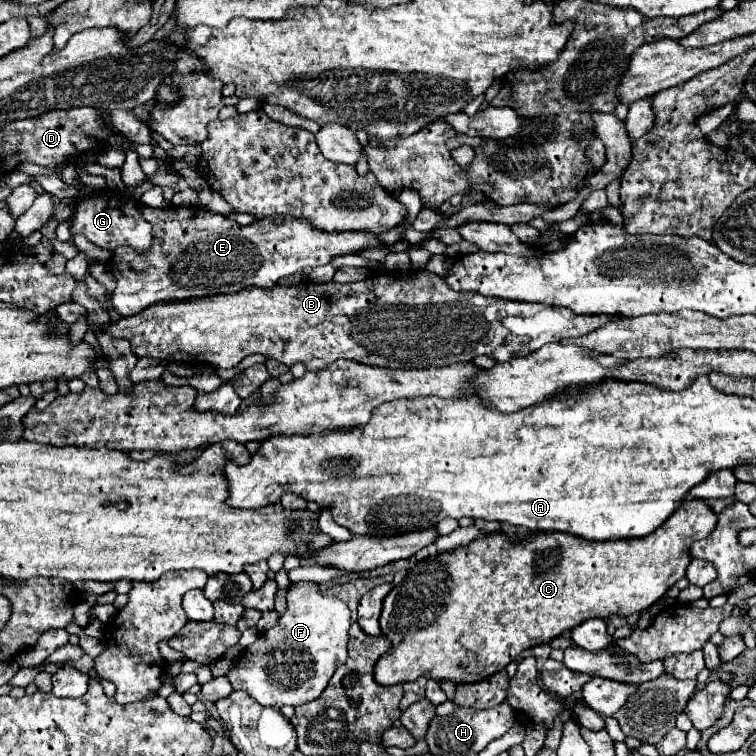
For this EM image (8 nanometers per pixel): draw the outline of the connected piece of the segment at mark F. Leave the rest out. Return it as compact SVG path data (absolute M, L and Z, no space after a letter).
M296 582L290 586L286 602L288 610L278 624L262 632L228 672L234 690L244 690L256 702L272 708L302 706L316 700L334 670L348 658L350 608L342 600L322 594L314 582Z

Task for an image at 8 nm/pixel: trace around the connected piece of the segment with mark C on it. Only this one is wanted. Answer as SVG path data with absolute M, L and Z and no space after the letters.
M694 498L694 500L684 500L682 506L658 530L654 530L652 534L648 534L644 538L616 540L616 542L584 542L582 538L576 538L572 534L560 534L560 532L534 532L534 534L528 534L524 538L494 532L494 534L478 536L468 546L460 546L456 550L430 556L430 558L418 562L412 570L408 570L402 586L392 588L390 594L384 598L384 608L382 608L382 614L380 614L380 628L382 628L382 634L386 634L392 640L392 648L376 664L376 670L374 670L376 682L380 682L384 686L390 686L390 684L402 684L402 682L416 680L418 676L434 678L438 682L440 680L450 680L454 684L458 684L458 682L478 682L482 678L488 678L496 670L504 670L508 662L512 662L514 658L518 658L522 654L522 650L544 644L544 642L550 642L550 640L558 638L562 632L572 630L574 626L578 626L586 618L592 618L592 616L608 618L610 614L630 616L634 612L642 612L648 606L652 606L654 602L658 602L670 586L674 586L680 578L686 576L686 568L692 560L692 556L690 556L692 542L708 538L708 534L716 528L716 518L718 516L714 514L714 510L702 498Z

